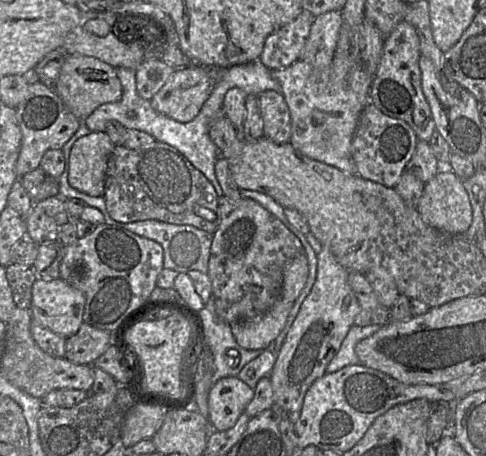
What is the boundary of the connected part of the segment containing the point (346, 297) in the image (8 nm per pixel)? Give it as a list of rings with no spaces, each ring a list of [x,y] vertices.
[[[323,248],[318,253],[315,283],[302,302],[283,344],[276,354],[276,362],[268,376],[272,384],[274,403],[282,408],[287,419],[293,420],[294,424],[299,418],[306,392],[317,379],[327,373],[328,364],[341,348],[343,340],[354,325],[355,317],[360,311],[358,300],[350,287],[348,276],[349,271],[336,260],[327,248]]]

